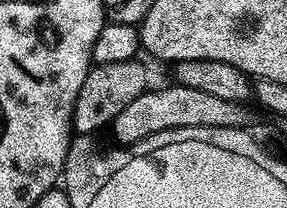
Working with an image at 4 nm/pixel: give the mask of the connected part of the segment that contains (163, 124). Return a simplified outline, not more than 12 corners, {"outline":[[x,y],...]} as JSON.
{"outline":[[176,83],[110,125],[117,144],[183,127],[243,128],[245,104]]}

